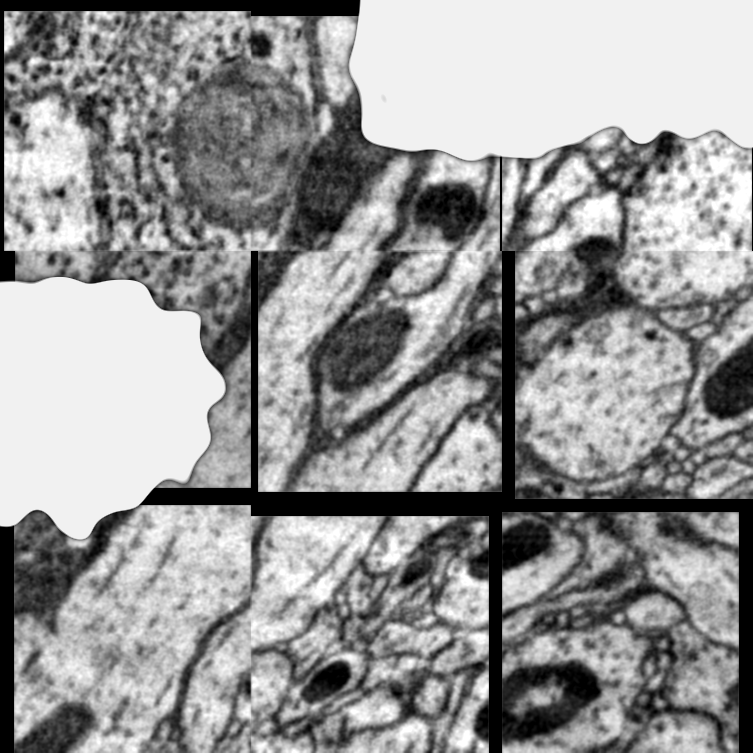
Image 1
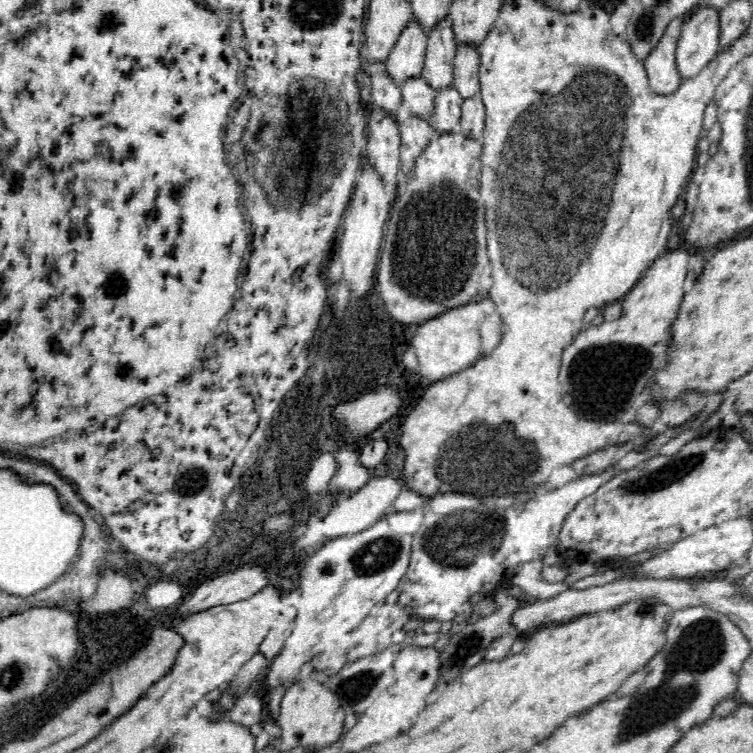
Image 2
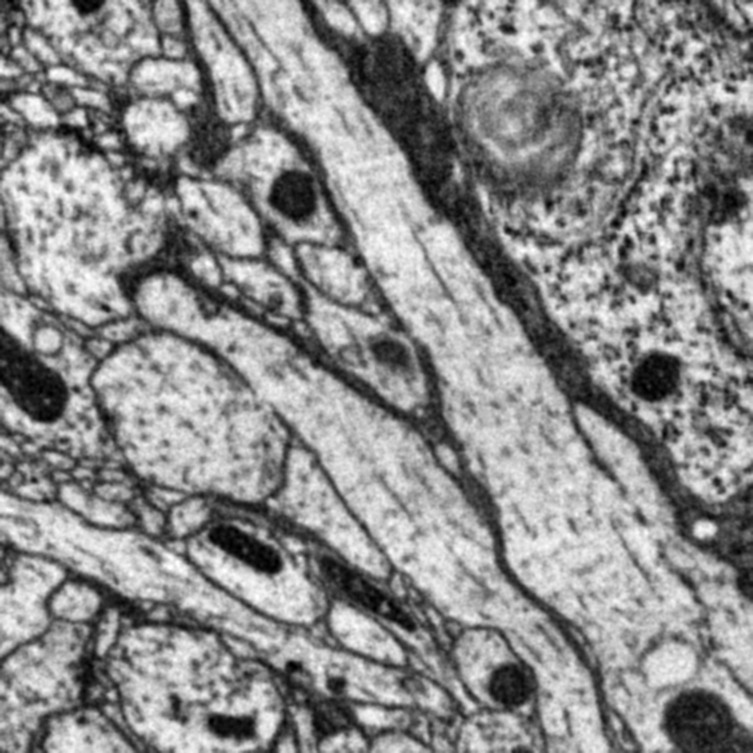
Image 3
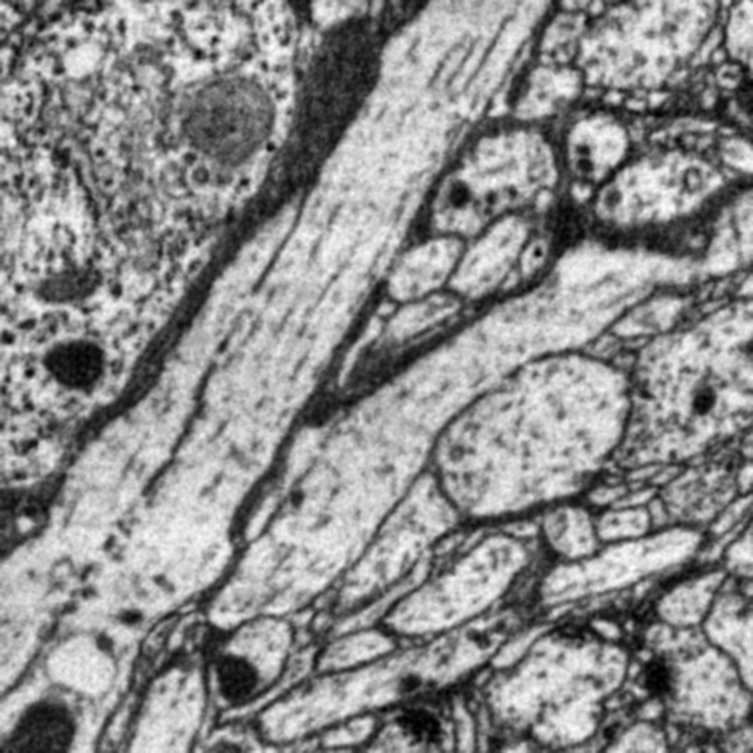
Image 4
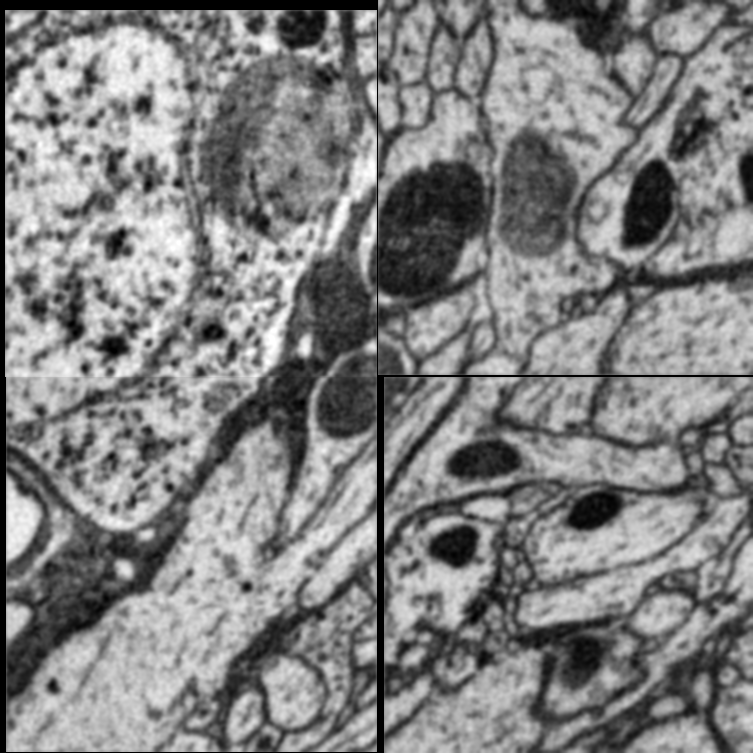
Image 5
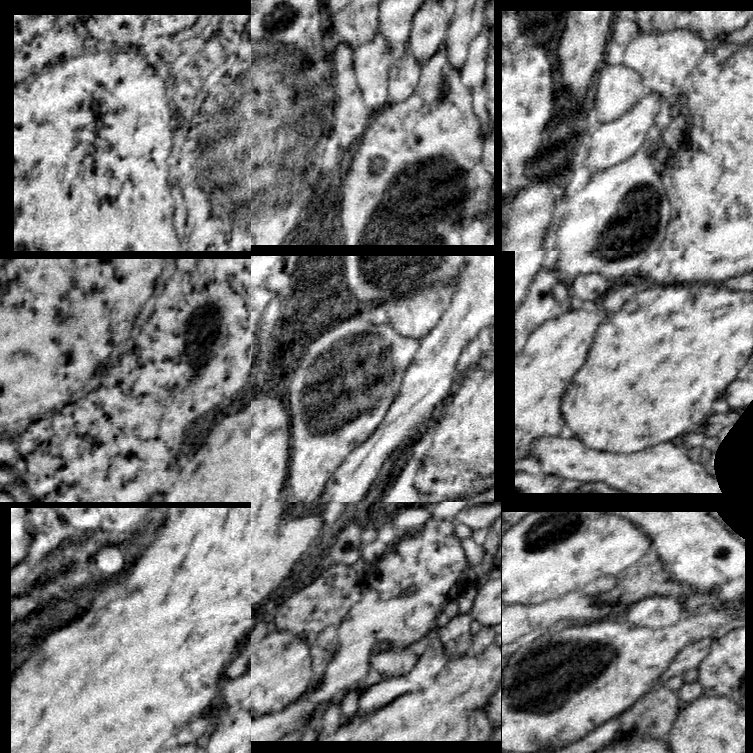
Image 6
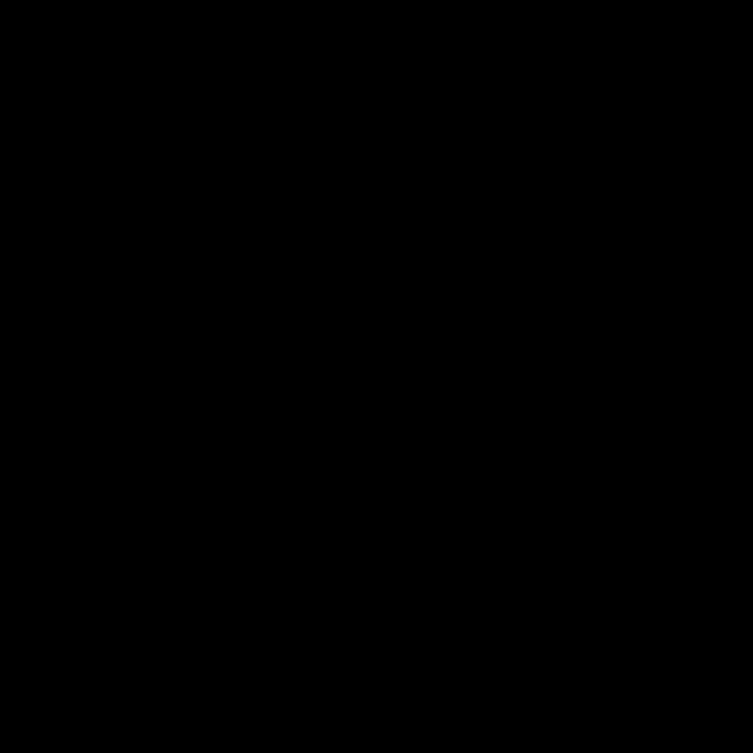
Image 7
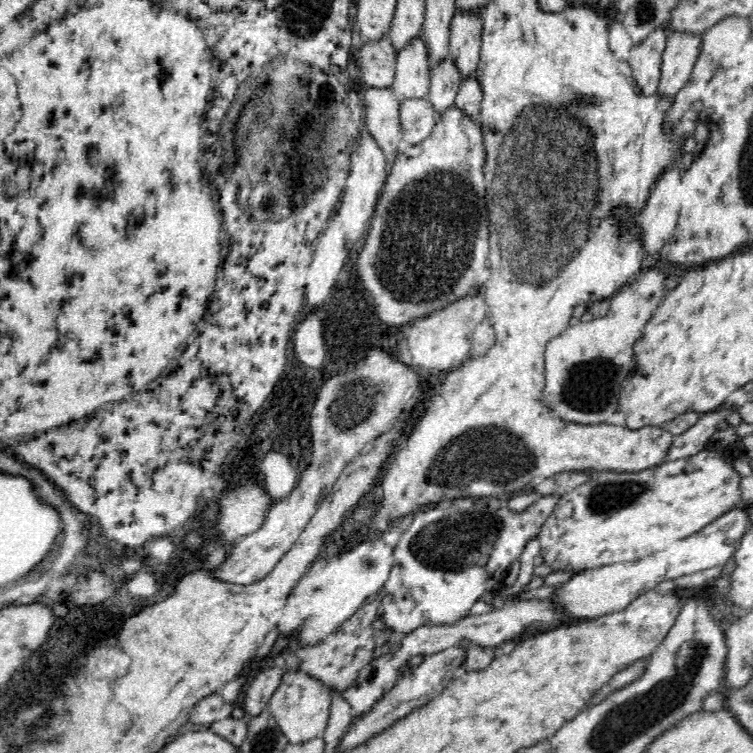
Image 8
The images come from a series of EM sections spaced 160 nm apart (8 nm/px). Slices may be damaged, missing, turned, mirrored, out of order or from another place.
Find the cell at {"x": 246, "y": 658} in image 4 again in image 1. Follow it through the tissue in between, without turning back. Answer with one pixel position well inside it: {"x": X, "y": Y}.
{"x": 255, "y": 693}

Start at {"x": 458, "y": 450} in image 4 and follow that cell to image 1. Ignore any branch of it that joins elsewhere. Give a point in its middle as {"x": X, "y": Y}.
{"x": 613, "y": 387}

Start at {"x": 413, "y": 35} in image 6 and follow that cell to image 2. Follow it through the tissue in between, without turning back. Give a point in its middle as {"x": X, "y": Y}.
{"x": 446, "y": 116}

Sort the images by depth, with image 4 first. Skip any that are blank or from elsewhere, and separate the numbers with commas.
4, 3, 1, 6, 5, 8, 2

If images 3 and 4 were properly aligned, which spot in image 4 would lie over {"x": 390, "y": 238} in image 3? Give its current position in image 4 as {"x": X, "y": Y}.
{"x": 362, "y": 238}

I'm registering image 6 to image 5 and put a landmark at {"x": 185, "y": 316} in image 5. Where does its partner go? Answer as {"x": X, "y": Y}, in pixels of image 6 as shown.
{"x": 180, "y": 314}

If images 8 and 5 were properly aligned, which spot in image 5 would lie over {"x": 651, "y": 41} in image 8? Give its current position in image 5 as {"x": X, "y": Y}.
{"x": 652, "y": 39}

